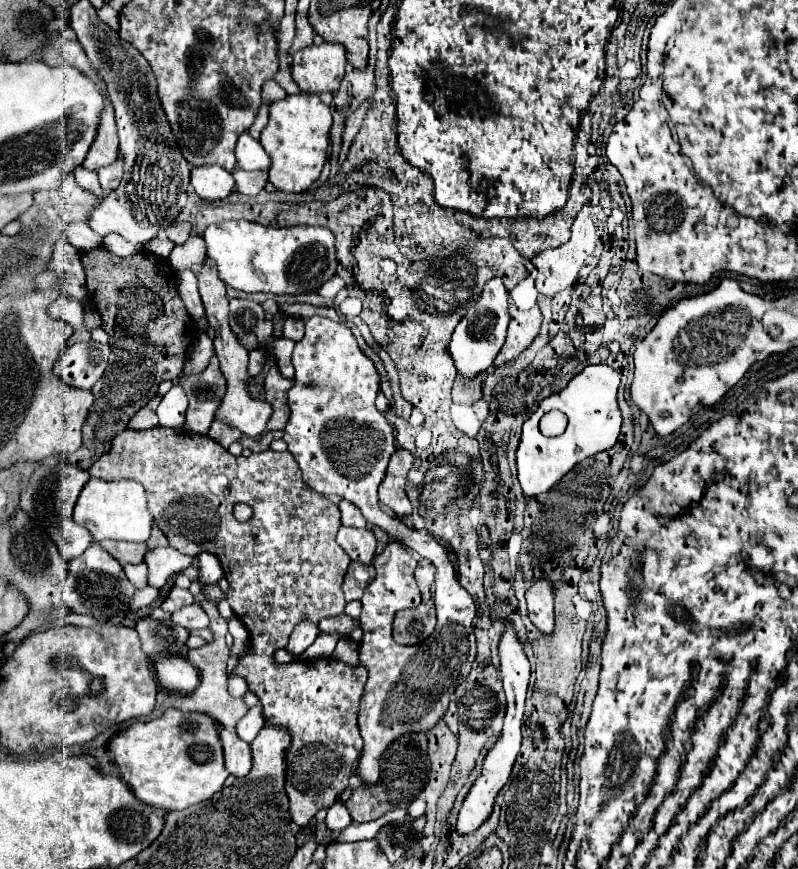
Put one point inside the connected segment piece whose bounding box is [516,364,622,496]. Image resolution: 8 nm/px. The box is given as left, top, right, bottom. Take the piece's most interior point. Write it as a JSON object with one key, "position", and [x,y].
{"position":[594,420]}

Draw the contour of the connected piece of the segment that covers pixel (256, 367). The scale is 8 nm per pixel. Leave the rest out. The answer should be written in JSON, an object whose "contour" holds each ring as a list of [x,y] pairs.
{"contour":[[[260,350],[248,352],[248,374],[256,376],[264,368],[264,354]]]}

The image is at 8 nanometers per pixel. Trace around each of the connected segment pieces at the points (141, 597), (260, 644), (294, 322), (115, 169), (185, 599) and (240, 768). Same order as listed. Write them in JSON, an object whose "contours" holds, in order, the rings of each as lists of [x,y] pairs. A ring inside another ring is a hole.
{"contours":[[[[146,586],[144,590],[138,590],[138,594],[134,596],[134,602],[132,602],[132,610],[152,604],[158,598],[158,594],[160,594],[160,588],[156,588],[156,586]]],[[[154,426],[154,428],[148,428],[148,430],[130,430],[126,428],[124,432],[120,432],[114,440],[112,440],[112,448],[110,452],[106,452],[104,456],[100,456],[94,466],[92,466],[92,472],[90,472],[94,478],[100,478],[100,480],[136,480],[144,486],[144,492],[148,496],[148,510],[156,522],[156,526],[166,534],[168,538],[168,544],[172,548],[176,548],[178,552],[182,554],[200,554],[200,552],[210,552],[210,554],[216,554],[222,568],[224,568],[224,574],[226,574],[226,580],[230,584],[230,590],[228,590],[228,602],[234,610],[234,614],[244,622],[244,626],[248,628],[250,632],[250,650],[248,654],[240,660],[238,668],[234,670],[238,676],[246,678],[248,682],[248,688],[250,692],[254,692],[262,706],[264,706],[264,718],[268,724],[286,724],[288,730],[292,732],[292,748],[288,748],[288,784],[286,784],[286,792],[288,792],[288,798],[290,798],[290,812],[292,812],[292,820],[298,824],[298,826],[306,826],[314,814],[320,810],[320,808],[330,808],[340,792],[348,786],[348,780],[352,776],[352,768],[356,766],[356,758],[360,758],[360,752],[362,752],[362,736],[360,736],[360,730],[358,730],[358,724],[356,724],[356,712],[358,712],[358,704],[360,704],[360,696],[364,692],[364,684],[366,684],[366,672],[364,668],[360,666],[346,666],[334,658],[320,658],[320,660],[304,660],[304,662],[292,662],[292,664],[276,664],[274,662],[274,652],[278,648],[284,648],[284,644],[288,642],[288,636],[292,634],[294,626],[300,624],[302,619],[309,618],[314,623],[319,623],[320,620],[327,617],[337,616],[344,612],[346,602],[344,602],[344,595],[342,591],[342,578],[344,578],[344,572],[348,570],[350,566],[350,556],[346,556],[346,552],[340,548],[340,544],[336,542],[336,532],[340,528],[340,510],[338,510],[338,504],[334,504],[330,498],[326,496],[320,496],[316,492],[312,492],[304,480],[302,480],[302,472],[294,460],[294,456],[286,450],[286,452],[272,452],[272,450],[264,450],[264,452],[258,452],[258,454],[250,454],[248,458],[246,456],[232,456],[226,448],[222,448],[218,442],[214,442],[210,436],[202,436],[202,434],[196,434],[196,432],[190,432],[186,428],[166,428],[166,426]],[[236,502],[246,502],[252,506],[254,510],[254,516],[248,520],[248,522],[238,522],[234,516],[232,516],[232,508]]],[[[286,318],[286,324],[284,324],[284,338],[288,340],[300,340],[300,336],[304,336],[304,324],[298,320],[298,318]]],[[[118,158],[114,164],[110,164],[108,168],[102,168],[102,170],[98,172],[102,190],[104,190],[104,192],[112,192],[112,190],[120,184],[120,180],[122,180],[122,172],[124,172],[124,170],[120,168],[120,158]]],[[[172,588],[170,590],[170,594],[168,594],[168,598],[162,602],[162,610],[164,612],[168,612],[168,614],[174,614],[176,610],[180,610],[180,608],[184,608],[184,606],[190,606],[190,604],[194,604],[194,598],[192,598],[192,594],[190,594],[190,590],[182,590],[182,588]]],[[[220,728],[220,738],[222,738],[222,744],[224,744],[226,770],[234,778],[244,778],[252,768],[250,744],[240,740],[236,730],[230,730],[230,728]]]]}

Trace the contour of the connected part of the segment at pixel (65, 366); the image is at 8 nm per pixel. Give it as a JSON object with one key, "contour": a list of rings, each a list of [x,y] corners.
{"contour":[[[76,342],[66,348],[66,352],[56,362],[56,376],[62,378],[72,388],[90,390],[104,374],[108,366],[110,346],[102,342]]]}

